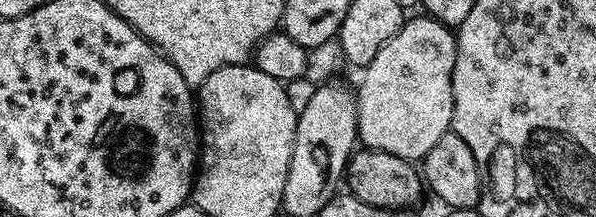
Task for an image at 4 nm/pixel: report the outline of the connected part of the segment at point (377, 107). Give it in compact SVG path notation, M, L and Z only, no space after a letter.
M421 16L403 21L402 26L372 56L372 60L361 71L362 83L356 86L358 102L358 139L365 149L379 150L395 154L407 160L421 160L451 129L454 121L454 101L452 100L452 72L456 64L458 39L455 31L440 20Z

